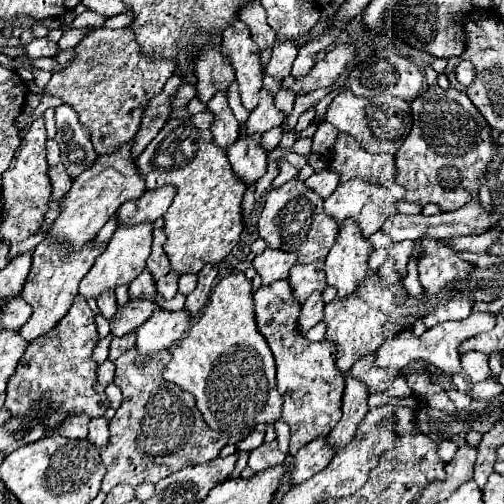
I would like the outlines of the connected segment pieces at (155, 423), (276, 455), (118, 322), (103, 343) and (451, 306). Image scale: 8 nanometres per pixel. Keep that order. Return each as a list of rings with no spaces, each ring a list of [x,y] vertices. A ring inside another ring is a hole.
[[[132,348],[114,362],[114,384],[120,386],[124,402],[110,420],[110,444],[100,450],[108,470],[102,482],[102,492],[110,492],[110,488],[120,482],[130,486],[138,486],[142,482],[156,484],[184,466],[214,460],[228,444],[228,436],[224,438],[222,432],[210,430],[202,420],[202,414],[194,404],[194,396],[164,380],[162,372],[170,362],[170,350],[158,352],[158,356],[152,356],[146,364],[138,364],[136,354],[138,350]]]
[[[270,442],[270,444],[260,444],[256,450],[250,452],[250,460],[248,460],[248,466],[254,470],[254,472],[262,472],[262,470],[268,470],[276,464],[282,464],[284,462],[284,454],[278,450],[278,442]]]
[[[130,300],[120,306],[118,312],[110,318],[110,332],[114,336],[124,336],[136,328],[140,328],[156,310],[156,304],[150,300]]]
[[[108,334],[106,338],[100,338],[100,342],[94,348],[94,360],[98,360],[98,364],[102,364],[108,358],[108,346],[110,346],[112,334]]]
[[[452,298],[452,302],[446,302],[442,308],[438,306],[432,314],[428,314],[422,319],[422,322],[427,328],[431,328],[440,322],[451,320],[462,320],[468,317],[468,314],[472,312],[472,306],[470,306],[470,298]]]

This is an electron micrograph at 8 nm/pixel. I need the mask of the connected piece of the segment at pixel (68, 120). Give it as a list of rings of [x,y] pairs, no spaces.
[[[62,104],[56,108],[56,142],[60,146],[60,158],[70,176],[78,176],[84,172],[94,158],[98,158],[96,150],[90,142],[90,132],[80,124],[74,108]]]

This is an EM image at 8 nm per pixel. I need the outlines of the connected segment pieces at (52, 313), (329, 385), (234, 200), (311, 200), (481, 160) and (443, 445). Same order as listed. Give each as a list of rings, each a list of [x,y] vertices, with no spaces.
[[[42,240],[32,256],[32,270],[28,274],[28,280],[24,282],[24,288],[20,290],[20,298],[24,298],[32,306],[30,320],[20,328],[20,334],[26,342],[32,342],[34,338],[50,332],[50,328],[56,326],[56,322],[68,312],[72,298],[78,294],[80,280],[88,274],[94,260],[100,256],[104,248],[96,246],[94,240],[82,252],[58,252],[50,240]]]
[[[278,280],[270,286],[260,286],[254,292],[254,302],[258,330],[268,340],[268,346],[272,348],[276,360],[276,388],[284,398],[282,420],[292,430],[290,454],[294,454],[298,452],[298,448],[302,448],[316,436],[328,434],[340,420],[344,376],[334,364],[336,348],[334,344],[330,344],[330,340],[308,342],[298,332],[298,312],[302,304],[294,300],[288,280]]]
[[[212,112],[200,114],[174,114],[158,136],[138,156],[138,170],[146,178],[146,188],[172,184],[178,188],[178,196],[164,214],[164,232],[168,236],[164,250],[172,268],[178,274],[200,272],[204,264],[218,264],[238,244],[244,220],[242,220],[242,196],[246,184],[238,180],[230,168],[226,152],[212,142],[210,124]]]
[[[298,176],[288,180],[280,188],[272,188],[266,194],[266,204],[258,220],[258,232],[268,242],[270,248],[280,250],[296,250],[300,264],[310,264],[314,260],[326,258],[338,232],[338,224],[322,212],[322,198],[316,192],[310,192]]]
[[[438,84],[428,86],[428,90],[422,92],[422,96],[418,96],[410,104],[410,108],[412,108],[414,124],[408,138],[396,152],[396,164],[398,164],[396,180],[400,186],[406,188],[404,200],[420,206],[426,206],[428,202],[432,202],[432,204],[438,204],[440,212],[454,212],[464,204],[468,204],[472,198],[478,198],[480,178],[486,174],[488,164],[494,158],[494,142],[492,142],[490,126],[486,124],[478,108],[470,102],[470,98],[464,92],[454,88],[442,90]]]
[[[442,440],[438,442],[438,455],[445,462],[449,462],[455,456],[458,446],[452,440]]]

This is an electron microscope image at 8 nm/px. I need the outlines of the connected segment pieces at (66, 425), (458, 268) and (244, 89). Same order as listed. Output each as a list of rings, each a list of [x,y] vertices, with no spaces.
[[[70,414],[66,416],[66,420],[62,420],[62,428],[58,430],[58,434],[62,436],[70,436],[70,438],[86,438],[88,436],[88,416],[80,414]]]
[[[422,238],[422,254],[424,258],[418,260],[418,272],[420,272],[420,284],[428,292],[436,294],[442,288],[448,288],[448,282],[454,278],[468,274],[474,266],[468,262],[462,262],[458,258],[458,252],[440,244],[436,238]]]
[[[240,20],[230,24],[222,36],[222,50],[232,60],[232,66],[236,70],[242,104],[246,110],[254,110],[258,106],[258,92],[264,78],[258,46],[250,36],[248,26]]]

